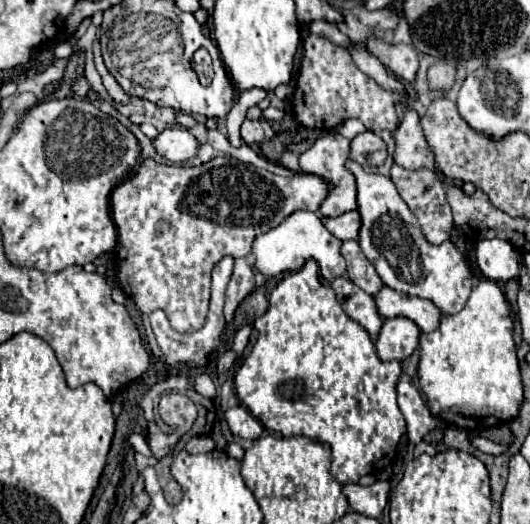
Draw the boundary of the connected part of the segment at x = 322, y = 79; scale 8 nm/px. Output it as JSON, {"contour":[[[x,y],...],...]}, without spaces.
{"contour":[[[309,34],[303,40],[303,60],[299,68],[297,88],[293,94],[293,108],[295,108],[295,118],[305,128],[331,130],[349,118],[357,118],[371,132],[381,132],[381,130],[393,132],[399,124],[395,112],[395,106],[399,102],[401,102],[399,94],[383,90],[375,80],[365,76],[355,66],[351,54],[345,48],[315,34]]]}

